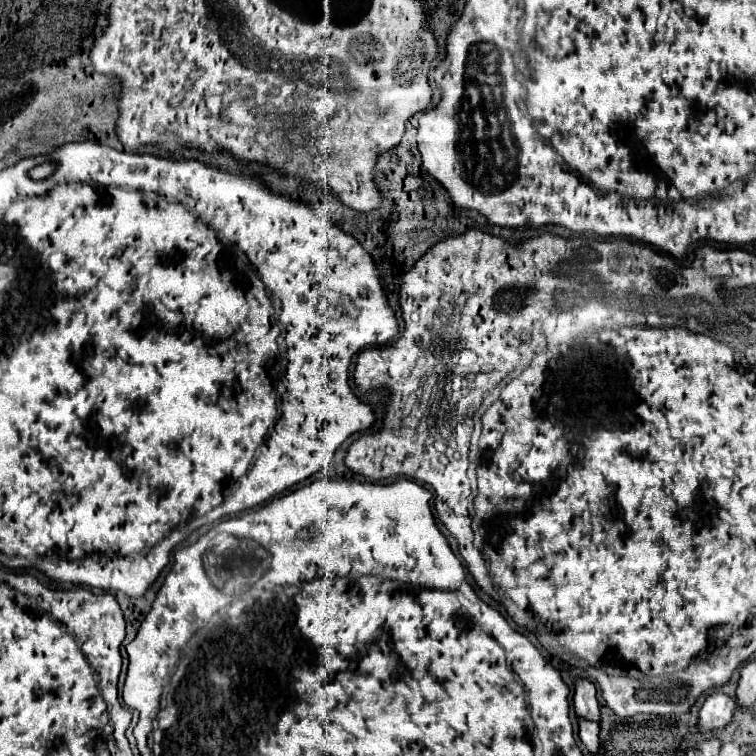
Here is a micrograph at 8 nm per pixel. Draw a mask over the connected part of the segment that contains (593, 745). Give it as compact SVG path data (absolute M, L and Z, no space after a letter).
M579 719L579 737L583 741L583 745L595 755L599 749L599 723L595 721L585 721Z

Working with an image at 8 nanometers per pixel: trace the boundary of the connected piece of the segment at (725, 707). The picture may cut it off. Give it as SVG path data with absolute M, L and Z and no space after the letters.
M721 691L711 693L705 699L703 709L699 713L699 731L713 731L725 727L731 721L735 707L737 707L735 697L729 697Z

